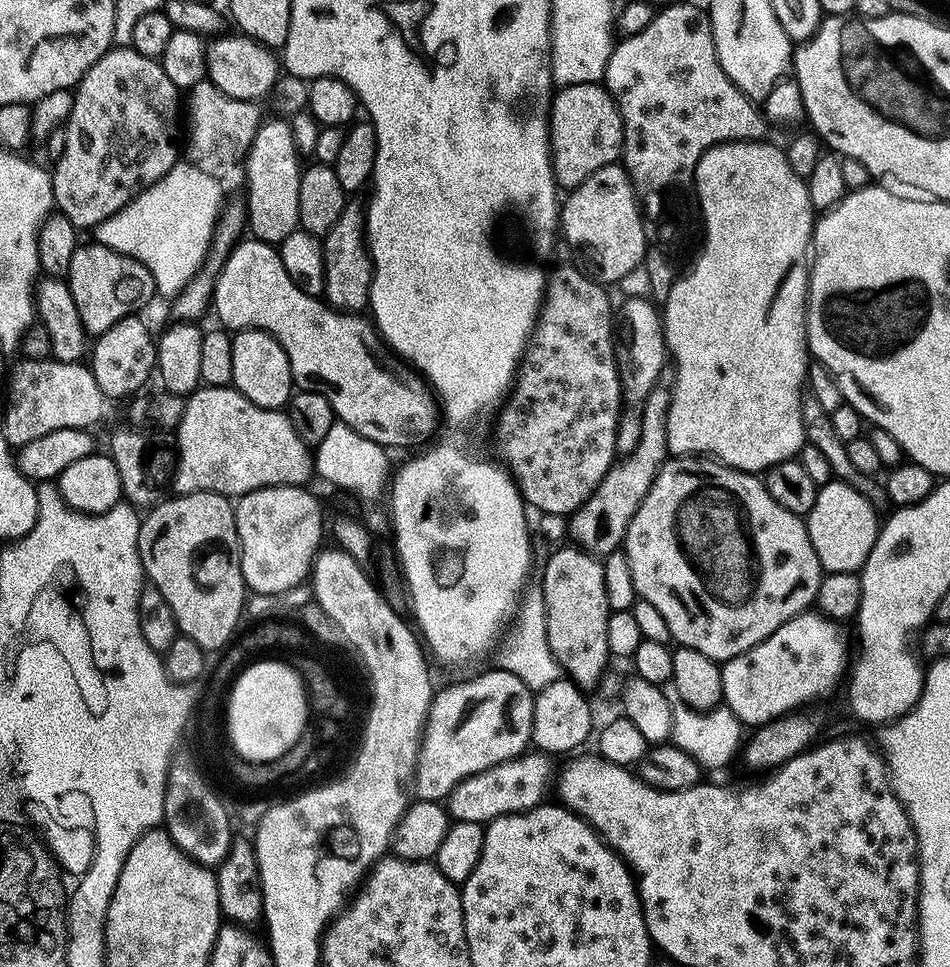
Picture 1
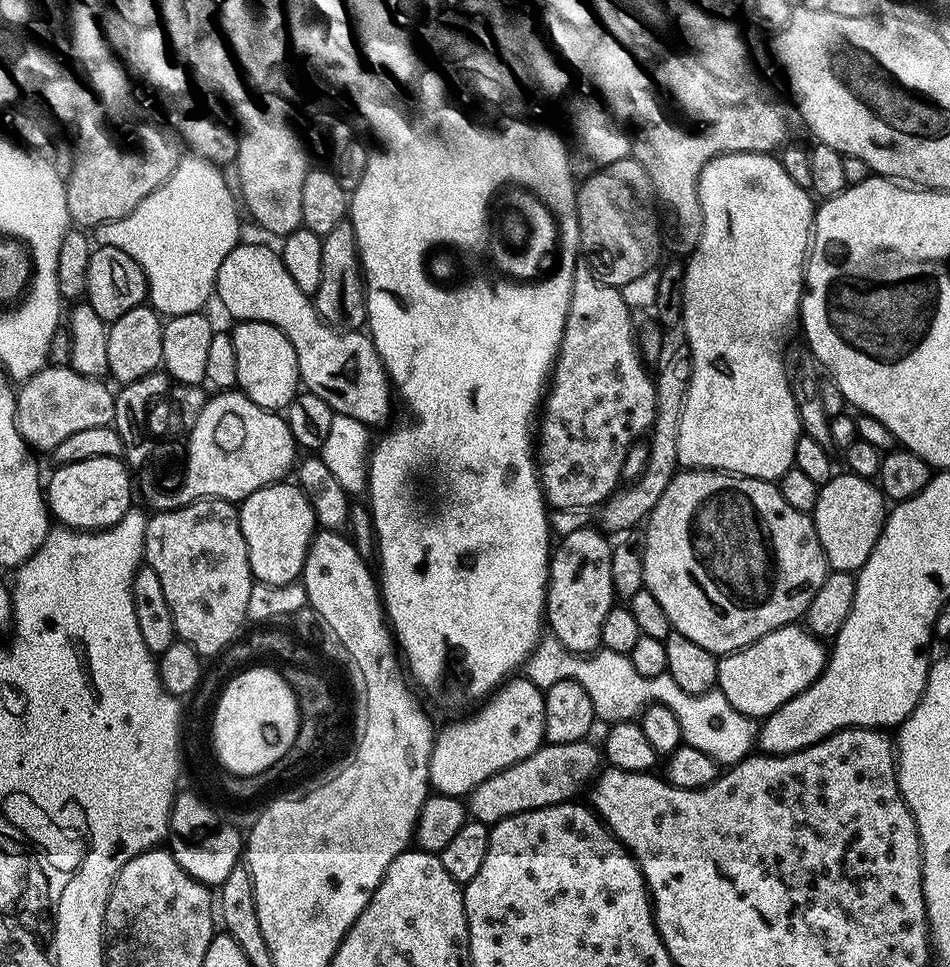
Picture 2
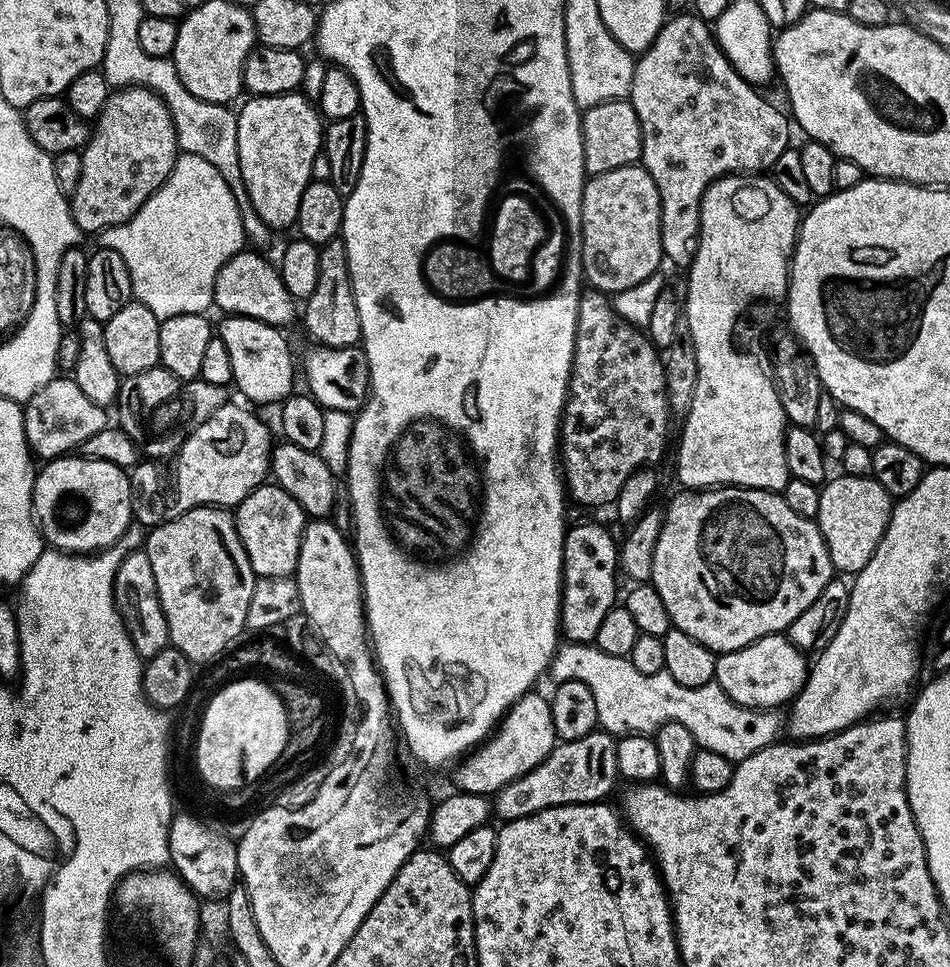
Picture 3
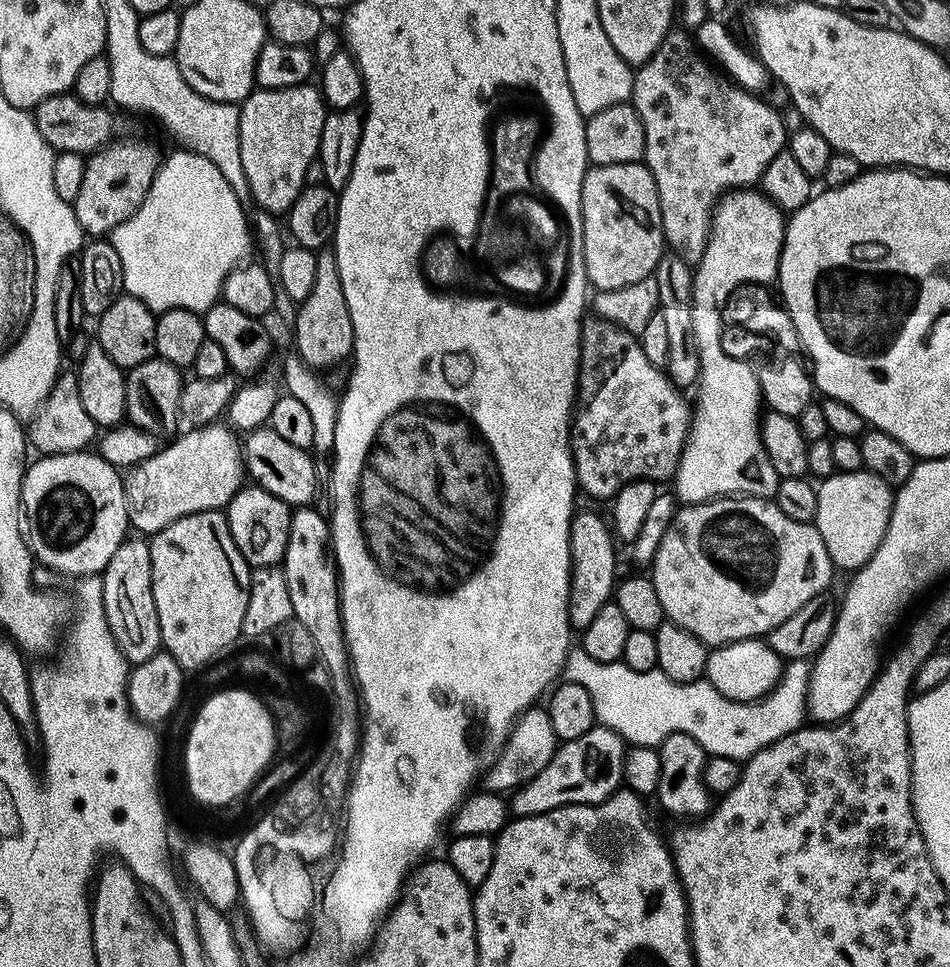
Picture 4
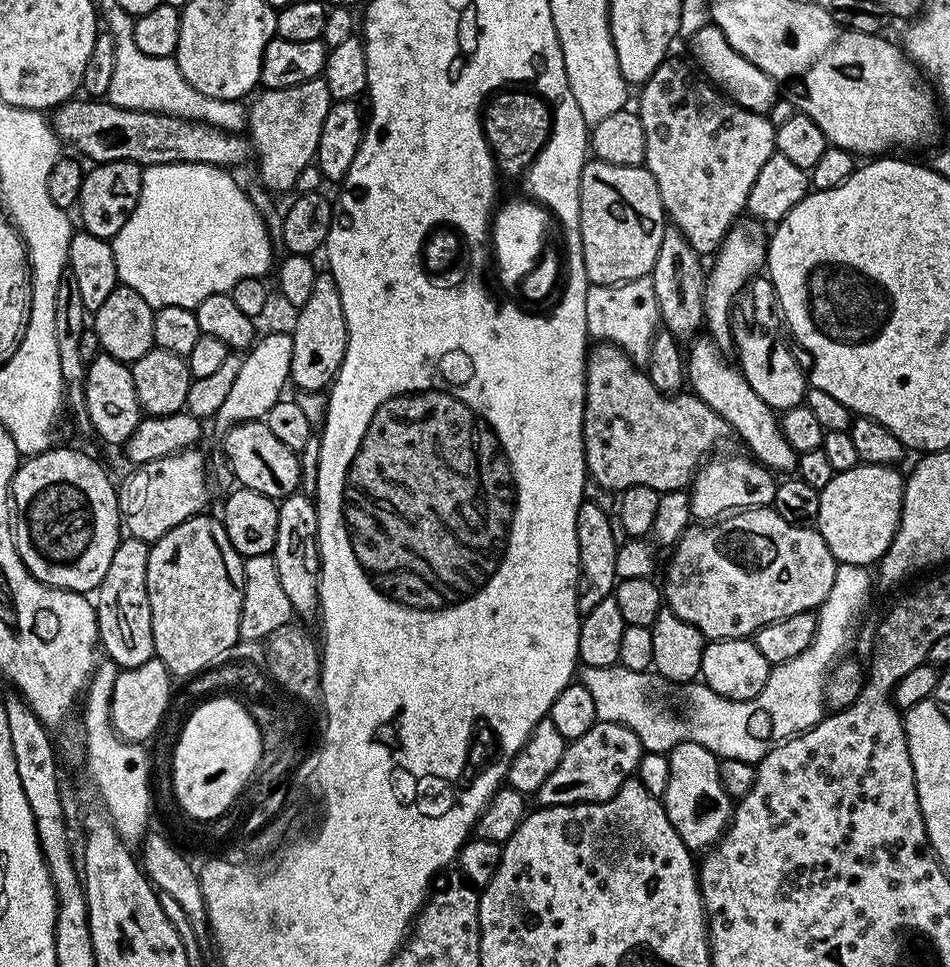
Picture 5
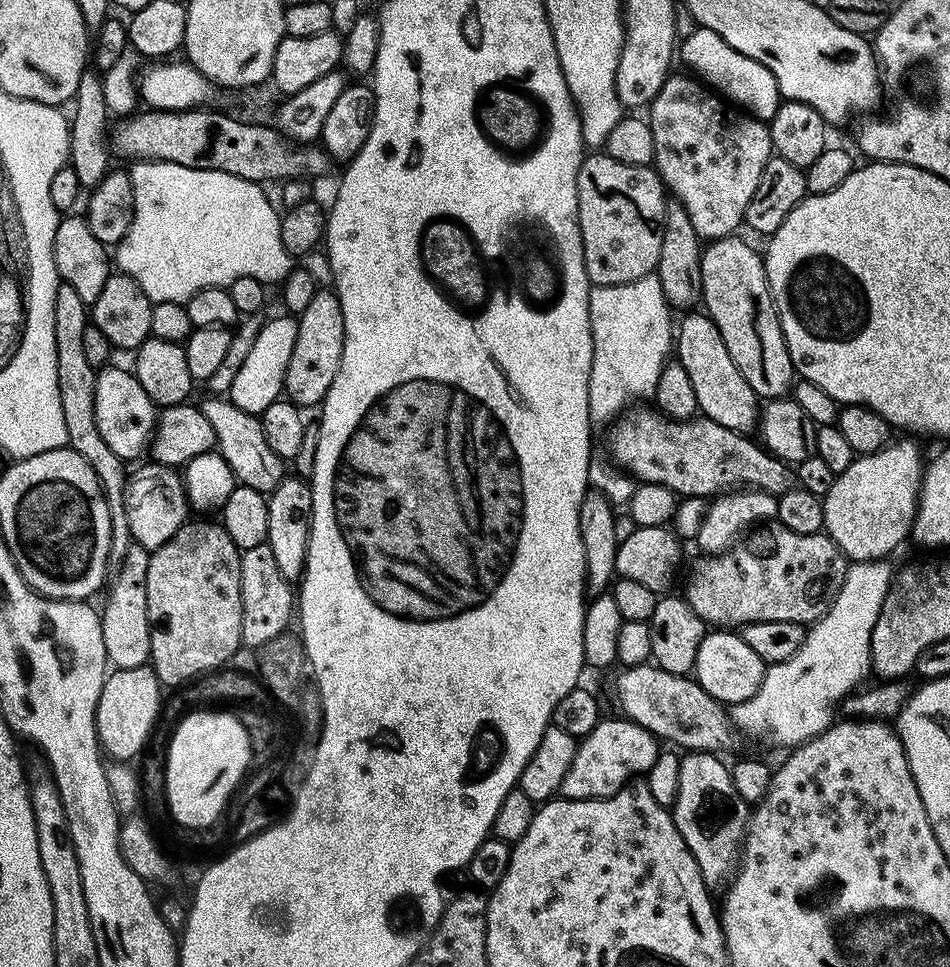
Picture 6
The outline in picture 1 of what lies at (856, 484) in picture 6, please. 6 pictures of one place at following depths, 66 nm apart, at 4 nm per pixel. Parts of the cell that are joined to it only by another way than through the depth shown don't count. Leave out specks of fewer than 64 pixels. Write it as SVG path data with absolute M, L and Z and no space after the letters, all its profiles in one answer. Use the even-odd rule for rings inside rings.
M833 478L817 487L814 506L808 511L806 523L814 554L818 554L818 562L825 573L859 573L876 541L876 516L877 509L869 503L867 495L842 480Z

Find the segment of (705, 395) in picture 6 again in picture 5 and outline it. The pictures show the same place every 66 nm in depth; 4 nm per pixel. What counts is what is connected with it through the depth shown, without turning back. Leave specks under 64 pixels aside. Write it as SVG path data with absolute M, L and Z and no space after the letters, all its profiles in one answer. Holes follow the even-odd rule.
M700 334L691 341L690 347L692 349L687 349L686 352L686 380L690 388L692 384L691 391L695 396L725 420L733 433L737 432L744 439L745 446L749 448L747 451L769 472L795 473L798 453L785 438L782 420L776 409L766 406L766 402L762 402L762 398L758 398L754 390L750 390L750 382L746 382L737 367L732 365L731 368L724 361L724 356L716 349L714 341L707 340L704 334Z

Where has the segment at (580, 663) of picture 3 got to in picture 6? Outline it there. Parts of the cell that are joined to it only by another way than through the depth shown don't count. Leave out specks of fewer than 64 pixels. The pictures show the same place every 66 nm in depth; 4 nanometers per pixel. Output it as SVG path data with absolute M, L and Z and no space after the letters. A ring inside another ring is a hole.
M861 560L849 563L844 569L844 581L838 594L833 598L832 605L807 629L800 649L786 662L767 665L764 681L754 694L754 698L746 698L746 702L731 705L731 723L739 730L741 728L750 739L761 740L764 744L799 746L823 734L837 719L838 705L844 697L857 686L863 685L865 683L863 680L872 672L870 654L872 631L874 622L878 622L878 614L882 610L882 602L886 598L893 576L894 568L884 560Z

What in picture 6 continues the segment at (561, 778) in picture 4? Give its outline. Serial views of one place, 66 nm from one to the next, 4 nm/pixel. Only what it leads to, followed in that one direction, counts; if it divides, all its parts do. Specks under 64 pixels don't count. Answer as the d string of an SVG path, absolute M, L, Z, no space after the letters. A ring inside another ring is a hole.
M601 718L576 745L574 762L562 778L559 795L565 800L600 800L612 796L625 784L643 777L654 766L662 751L661 741L650 730L627 718Z

